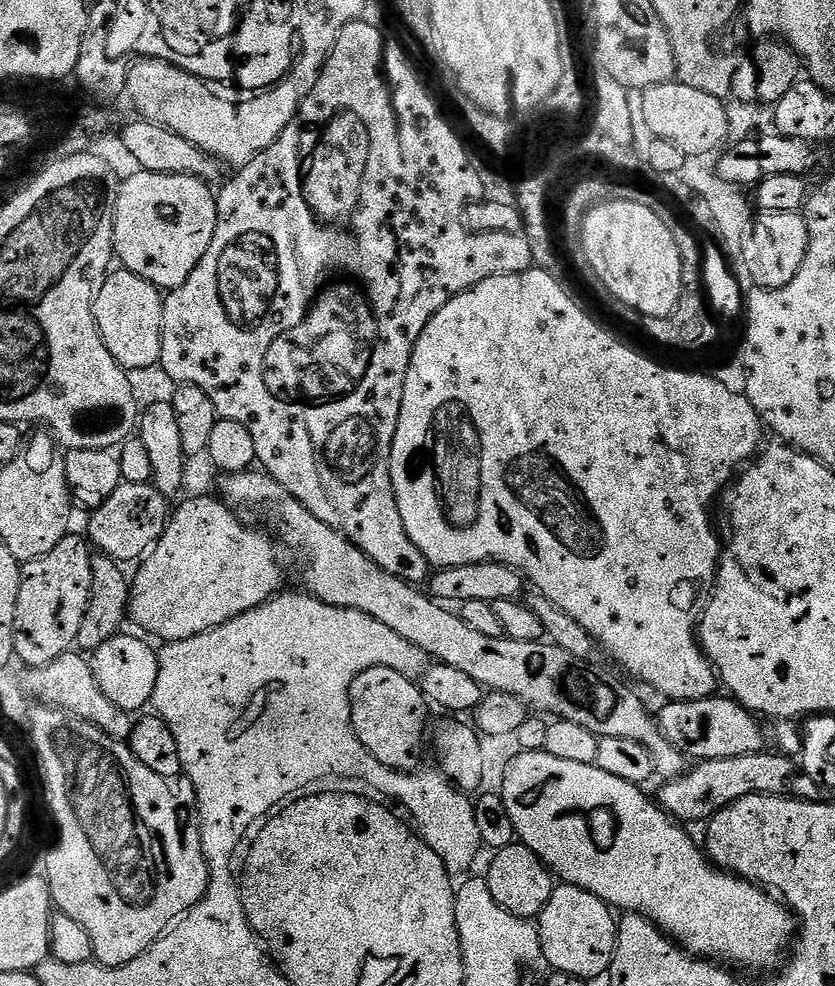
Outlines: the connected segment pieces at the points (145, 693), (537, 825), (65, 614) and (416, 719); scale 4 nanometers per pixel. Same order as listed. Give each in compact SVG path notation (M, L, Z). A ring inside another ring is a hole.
M117 634L96 648L95 652L91 653L90 663L98 686L102 686L102 694L106 694L106 698L110 698L110 702L114 702L114 706L118 706L122 711L136 714L147 709L152 703L154 682L158 682L160 658L157 649L155 647L152 649L147 644L149 643L147 639L139 635L136 635L137 637L124 635Z
M517 751L516 757L504 768L504 789L502 795L506 802L506 810L510 810L510 822L514 822L514 830L519 843L525 844L538 858L544 861L549 872L557 881L573 884L598 899L613 909L623 910L628 914L645 916L651 920L665 936L671 938L685 952L696 958L715 958L729 965L741 964L744 968L772 968L780 960L784 947L791 945L798 924L791 911L775 895L769 894L763 887L757 886L751 880L745 880L715 864L700 848L683 832L681 825L673 817L669 816L655 799L652 800L644 793L645 789L639 784L631 784L622 778L614 778L614 774L606 774L606 770L598 770L595 764L583 764L582 762L566 762L562 758L554 758L554 754L545 752Z
M69 534L46 554L37 560L29 560L23 565L20 573L20 589L18 590L18 610L16 611L16 633L14 634L15 659L28 664L29 669L41 668L62 653L69 651L78 638L78 630L82 630L82 618L86 618L86 606L90 602L92 589L92 557L93 549L83 535Z
M371 668L358 678L350 686L350 710L352 711L352 725L354 734L358 734L358 742L382 762L382 766L390 766L399 772L411 772L417 767L420 760L420 747L425 747L424 727L428 724L428 711L430 705L420 693L419 683L415 679L403 676L394 669Z

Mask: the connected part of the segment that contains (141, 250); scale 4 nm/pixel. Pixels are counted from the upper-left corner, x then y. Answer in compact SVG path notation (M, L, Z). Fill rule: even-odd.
M143 170L134 171L128 181L119 185L116 193L116 213L114 214L114 256L122 263L123 271L133 272L155 288L171 290L182 286L186 278L202 262L210 242L214 242L216 229L217 193L196 176L185 176L178 173L154 173Z

